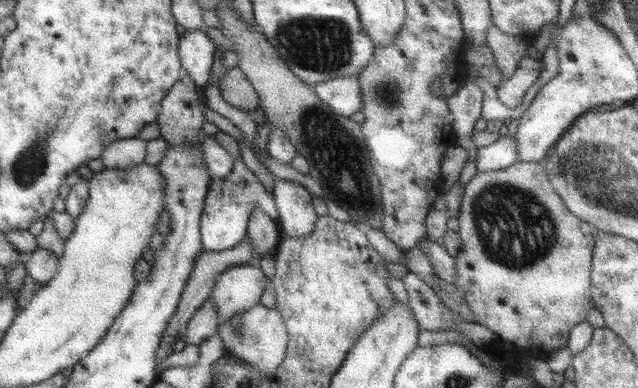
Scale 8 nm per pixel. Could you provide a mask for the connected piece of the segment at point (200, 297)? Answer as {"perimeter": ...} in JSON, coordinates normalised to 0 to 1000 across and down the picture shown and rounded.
{"perimeter":[[[386,608],[371,634],[357,639],[356,647],[321,644],[315,660],[309,662],[306,680],[301,686],[299,706],[293,719],[293,732],[287,745],[276,807],[265,827],[260,856],[255,861],[254,889],[246,905],[246,946],[265,910],[271,907],[271,897],[268,897],[270,876],[276,874],[277,879],[281,874],[281,858],[293,851],[292,840],[299,825],[299,817],[318,789],[318,781],[329,768],[331,742],[335,740],[339,716],[359,688],[387,680],[393,668],[398,668],[400,657],[409,657],[411,665],[415,660],[415,655],[398,655],[398,639],[395,639],[395,629],[392,629],[392,613]]]}

